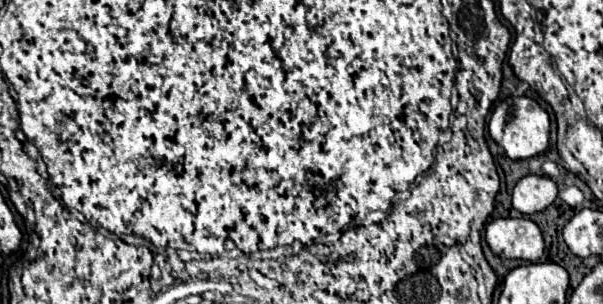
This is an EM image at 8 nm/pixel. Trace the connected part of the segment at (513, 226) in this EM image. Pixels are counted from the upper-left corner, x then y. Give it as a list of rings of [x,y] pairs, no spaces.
[[[497,218],[485,228],[485,240],[499,258],[537,262],[543,254],[543,236],[529,218]]]

